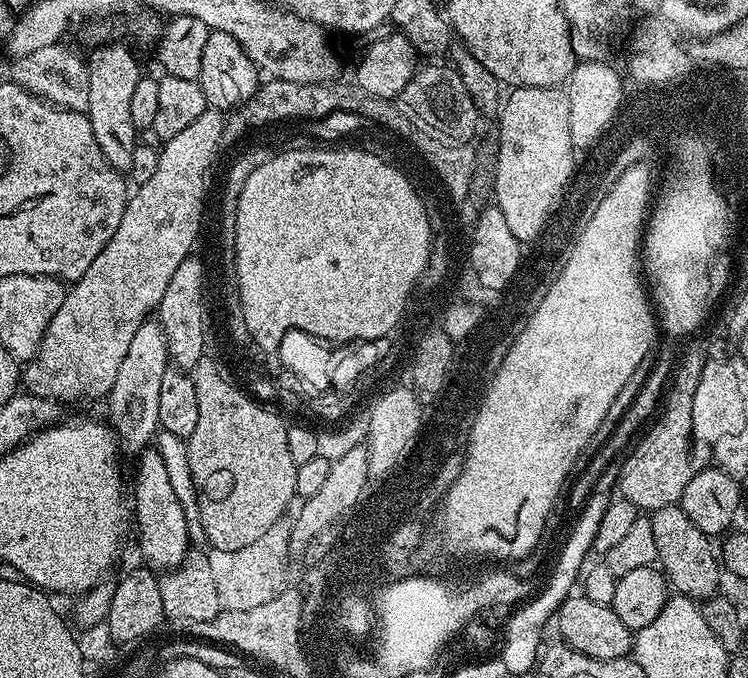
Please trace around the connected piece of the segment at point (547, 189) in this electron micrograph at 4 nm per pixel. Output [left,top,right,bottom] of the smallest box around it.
[495,87,570,238]

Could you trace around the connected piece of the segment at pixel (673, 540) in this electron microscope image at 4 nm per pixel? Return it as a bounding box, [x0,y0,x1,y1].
[650,504,722,602]

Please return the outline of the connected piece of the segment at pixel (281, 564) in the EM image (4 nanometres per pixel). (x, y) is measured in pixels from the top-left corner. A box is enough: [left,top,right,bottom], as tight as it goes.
[207,520,292,608]

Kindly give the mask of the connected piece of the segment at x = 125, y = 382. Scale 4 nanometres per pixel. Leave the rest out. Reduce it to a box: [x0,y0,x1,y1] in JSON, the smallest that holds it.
[107,318,170,454]

